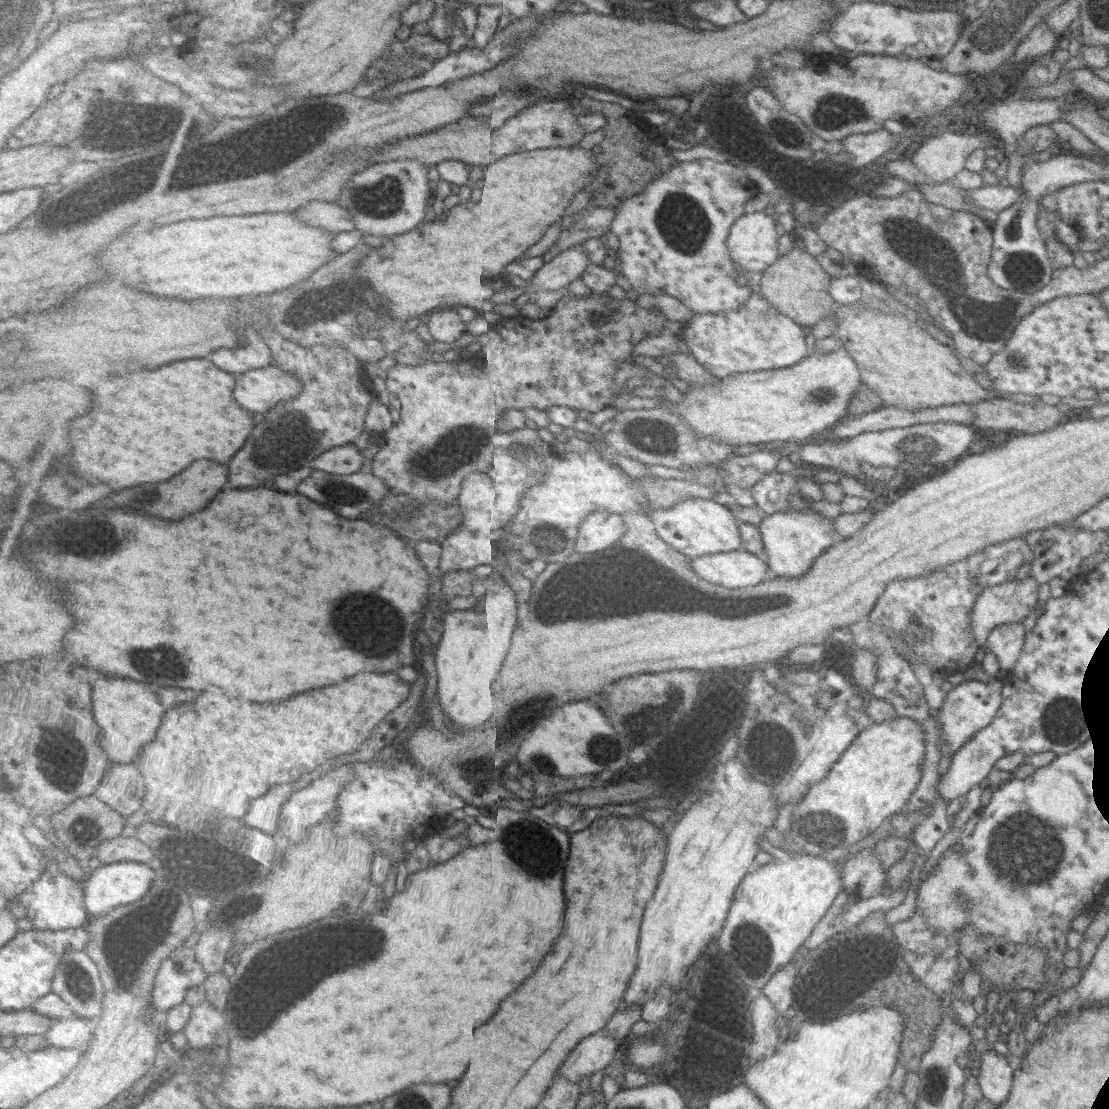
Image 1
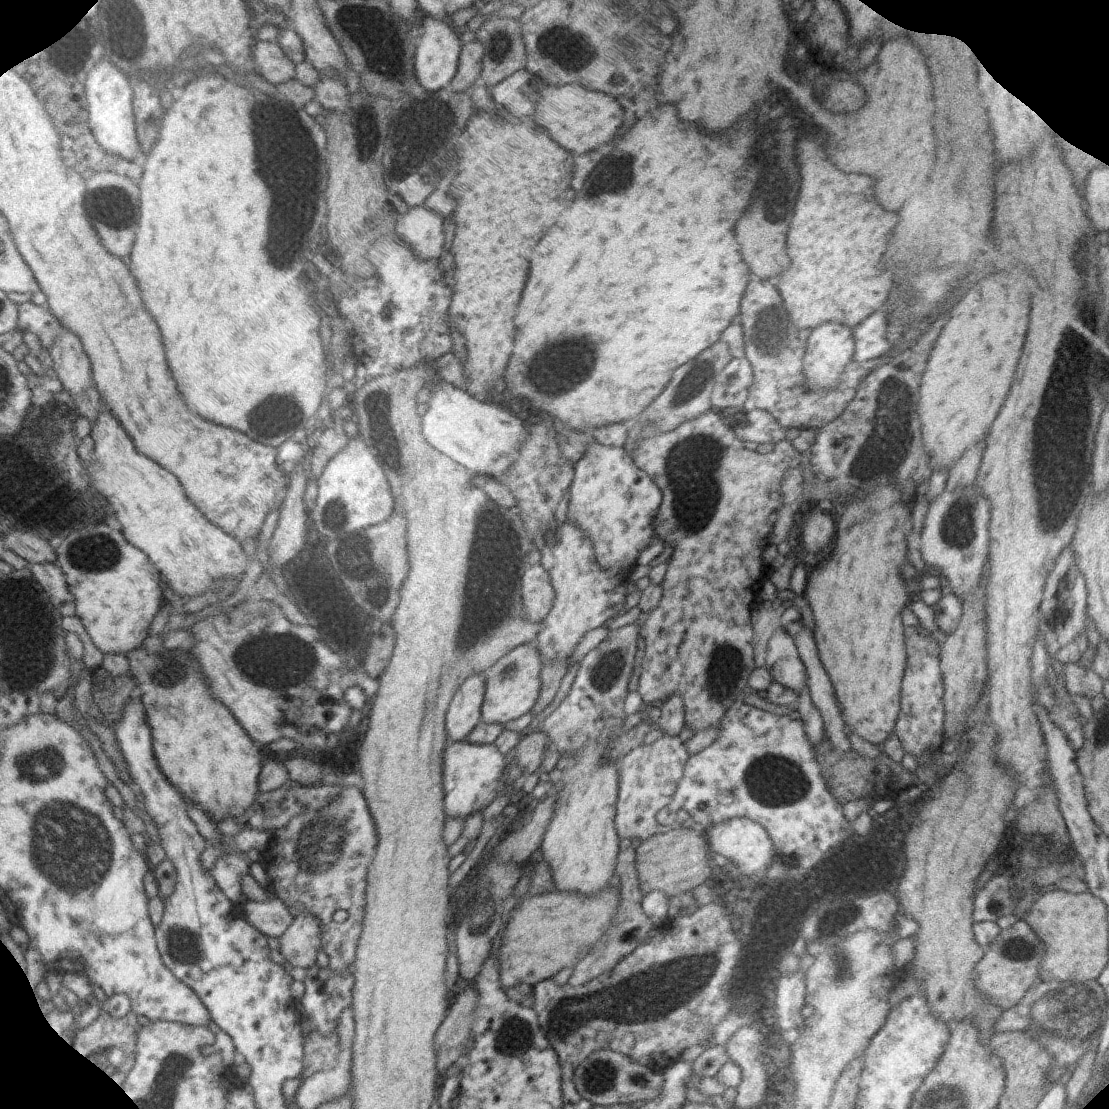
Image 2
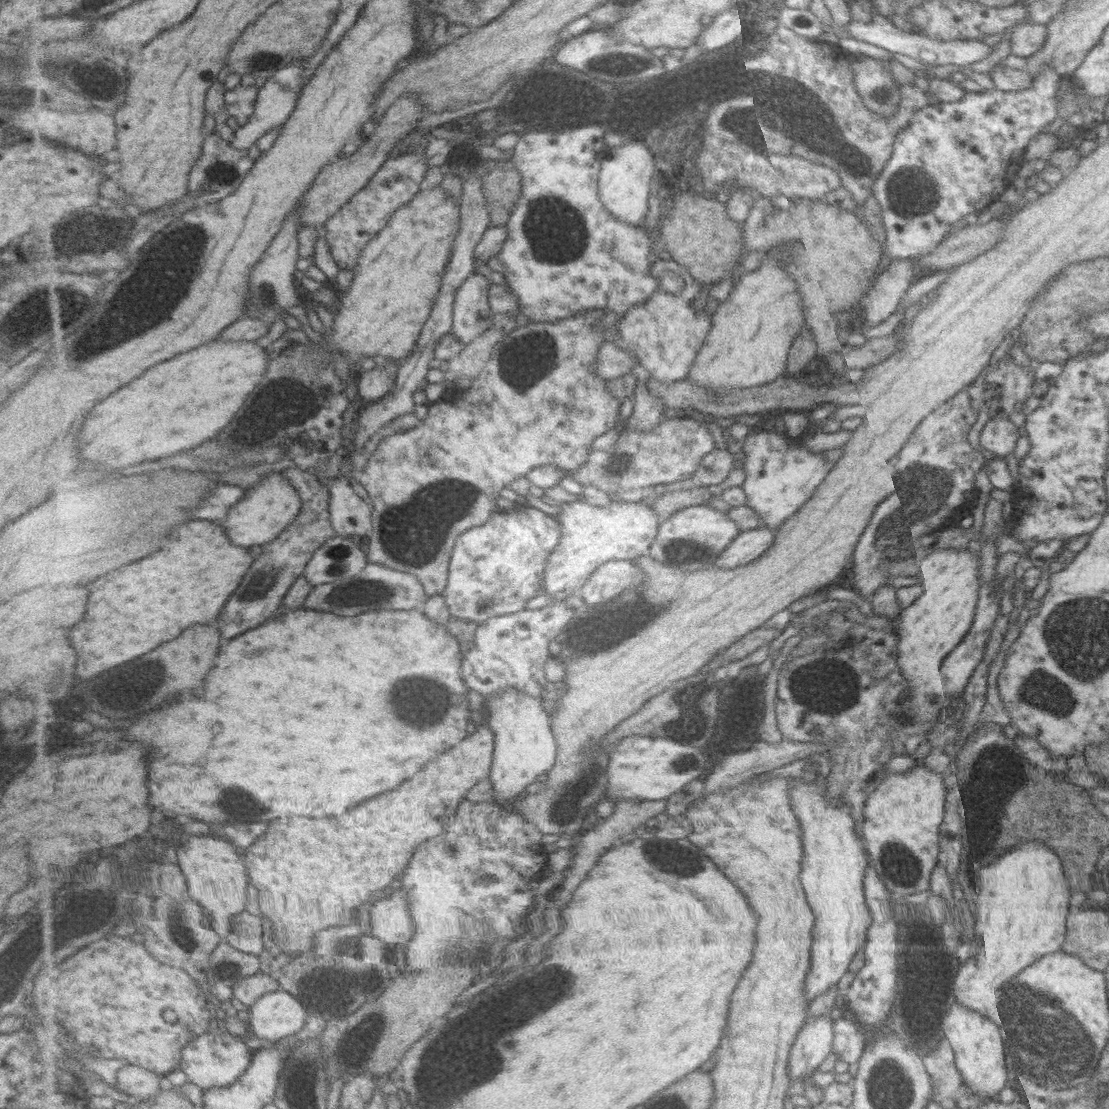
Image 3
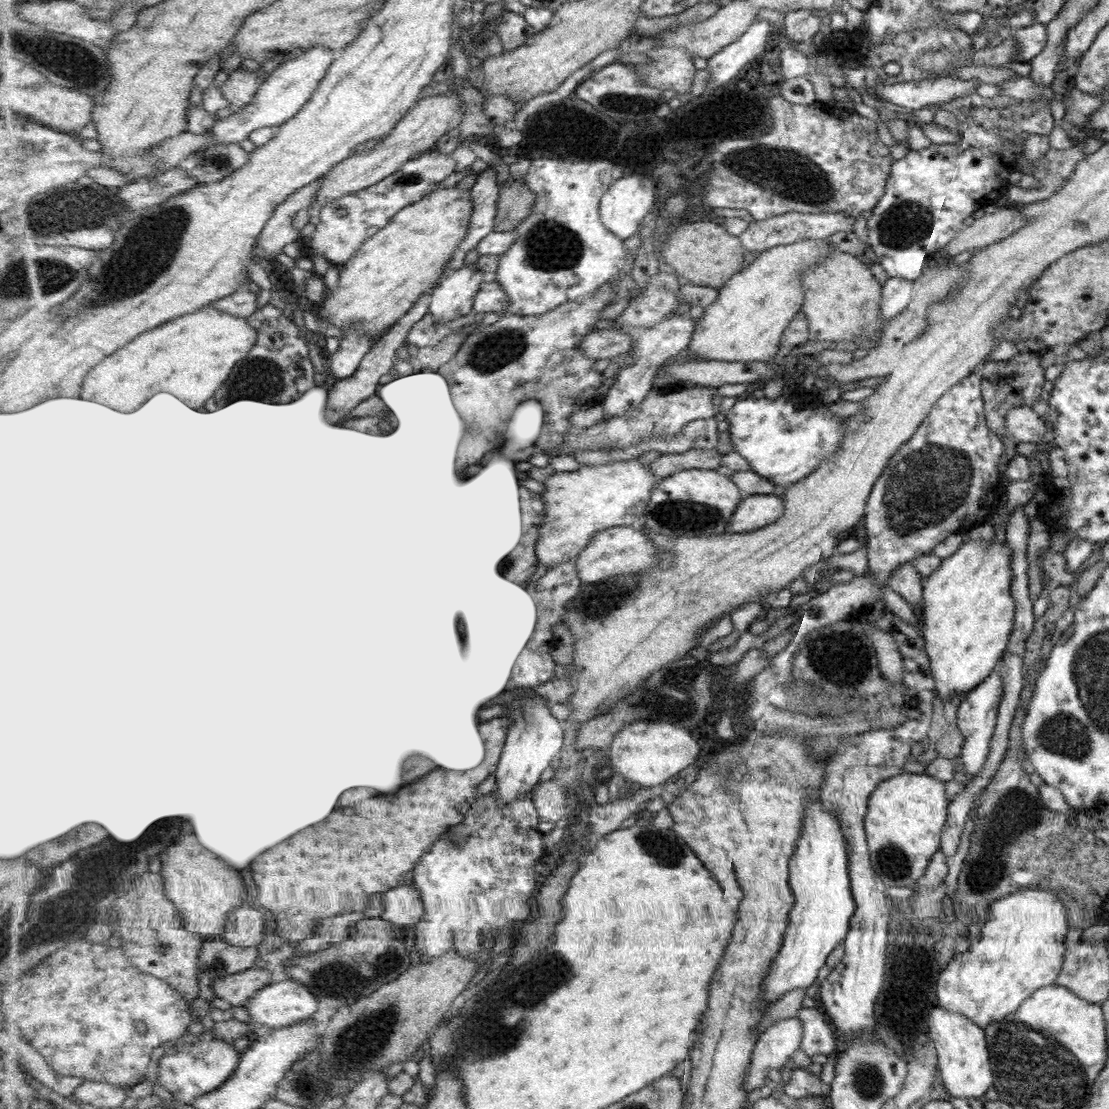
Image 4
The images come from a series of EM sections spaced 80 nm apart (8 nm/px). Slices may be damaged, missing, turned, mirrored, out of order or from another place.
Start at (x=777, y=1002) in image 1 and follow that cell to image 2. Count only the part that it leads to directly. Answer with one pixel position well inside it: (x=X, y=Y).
(x=52, y=579)

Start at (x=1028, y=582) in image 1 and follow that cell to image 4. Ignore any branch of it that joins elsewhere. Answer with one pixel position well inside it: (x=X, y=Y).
(x=1022, y=425)

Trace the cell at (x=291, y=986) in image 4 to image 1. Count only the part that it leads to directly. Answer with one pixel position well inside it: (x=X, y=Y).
(x=119, y=885)

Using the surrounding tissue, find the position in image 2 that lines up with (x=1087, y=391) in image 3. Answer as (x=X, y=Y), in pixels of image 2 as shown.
(x=265, y=1042)

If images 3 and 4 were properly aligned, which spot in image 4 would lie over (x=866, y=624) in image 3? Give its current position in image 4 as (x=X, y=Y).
(x=883, y=595)

